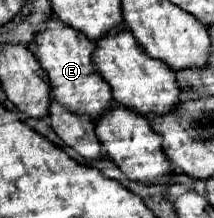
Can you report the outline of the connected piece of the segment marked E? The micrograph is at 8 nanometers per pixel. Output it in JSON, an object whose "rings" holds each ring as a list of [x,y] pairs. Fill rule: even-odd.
{"rings":[[[48,18],[46,22],[36,26],[34,54],[42,70],[48,74],[54,100],[66,106],[68,110],[72,110],[74,114],[86,114],[90,118],[102,114],[112,102],[110,86],[106,86],[106,82],[102,82],[102,76],[94,70],[94,62],[92,62],[94,46],[96,44],[90,42],[82,32],[70,28],[58,18]]]}

